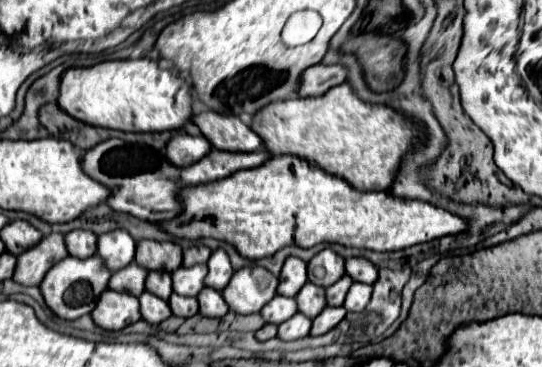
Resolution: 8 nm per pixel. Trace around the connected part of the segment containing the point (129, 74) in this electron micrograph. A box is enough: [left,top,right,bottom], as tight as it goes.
[58,58,194,132]

